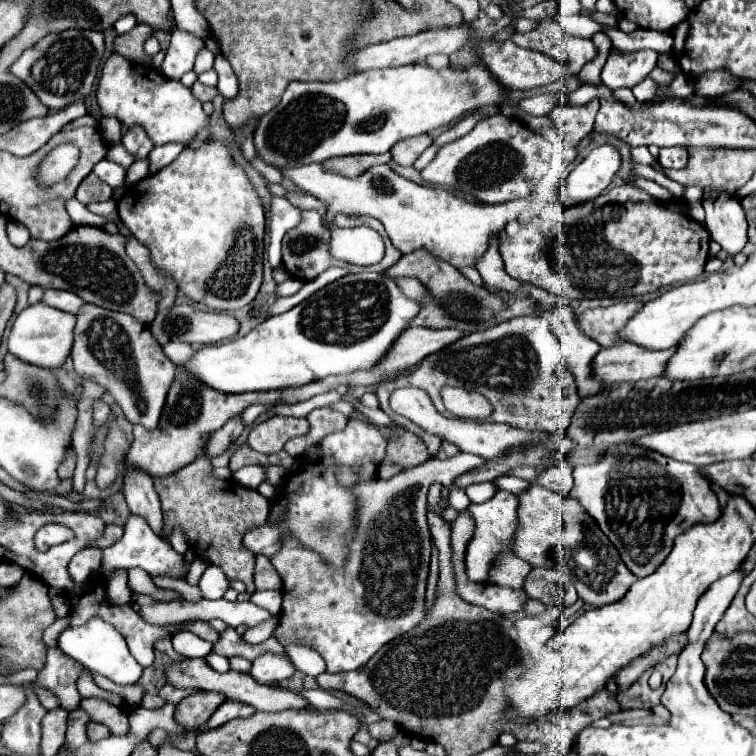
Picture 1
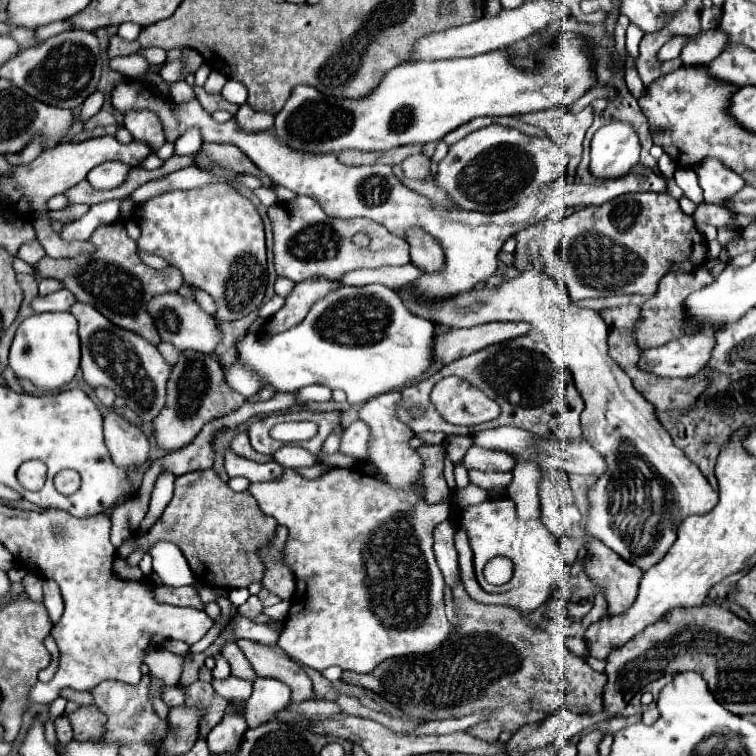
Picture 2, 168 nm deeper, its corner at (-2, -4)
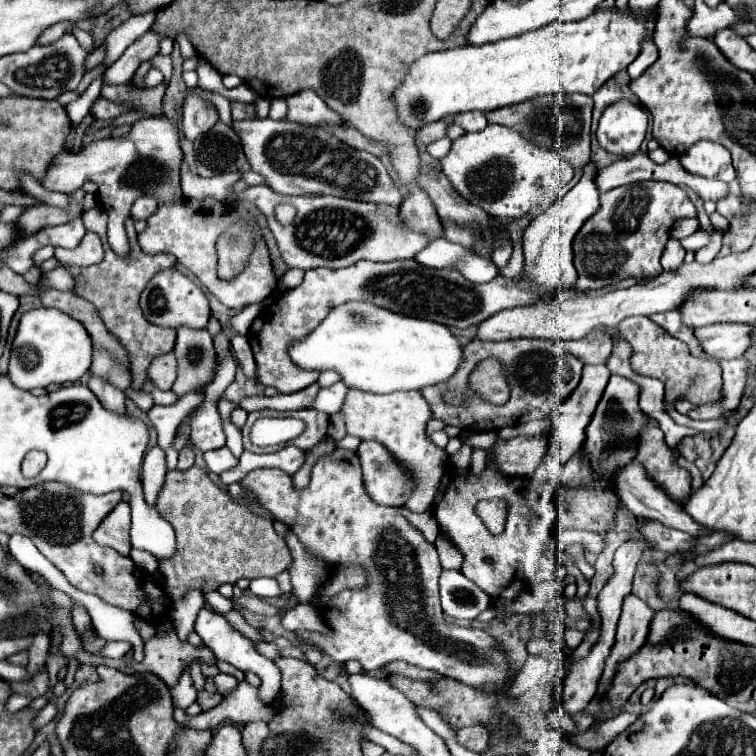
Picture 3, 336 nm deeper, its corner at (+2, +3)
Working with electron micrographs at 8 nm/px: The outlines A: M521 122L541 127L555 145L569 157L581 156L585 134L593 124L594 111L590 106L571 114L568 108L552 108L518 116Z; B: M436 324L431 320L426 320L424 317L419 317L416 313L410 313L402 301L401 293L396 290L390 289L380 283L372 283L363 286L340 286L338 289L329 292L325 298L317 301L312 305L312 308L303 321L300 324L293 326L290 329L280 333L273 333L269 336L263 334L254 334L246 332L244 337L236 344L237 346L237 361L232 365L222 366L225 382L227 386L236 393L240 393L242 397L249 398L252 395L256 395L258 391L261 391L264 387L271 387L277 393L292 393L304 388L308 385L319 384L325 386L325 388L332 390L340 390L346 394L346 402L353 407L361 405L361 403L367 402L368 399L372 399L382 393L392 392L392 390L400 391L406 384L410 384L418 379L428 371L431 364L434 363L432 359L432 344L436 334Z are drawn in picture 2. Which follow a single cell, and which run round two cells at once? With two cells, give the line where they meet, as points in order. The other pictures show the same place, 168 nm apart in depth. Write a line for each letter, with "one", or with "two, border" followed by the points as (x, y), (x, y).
A: one
B: one

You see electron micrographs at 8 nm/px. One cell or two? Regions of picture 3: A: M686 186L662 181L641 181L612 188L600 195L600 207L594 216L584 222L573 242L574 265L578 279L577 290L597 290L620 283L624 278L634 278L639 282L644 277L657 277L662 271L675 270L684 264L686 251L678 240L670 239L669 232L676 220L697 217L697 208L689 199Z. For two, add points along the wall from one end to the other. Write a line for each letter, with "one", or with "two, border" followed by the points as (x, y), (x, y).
A: two, border (670, 239), (661, 252), (659, 259), (663, 269)

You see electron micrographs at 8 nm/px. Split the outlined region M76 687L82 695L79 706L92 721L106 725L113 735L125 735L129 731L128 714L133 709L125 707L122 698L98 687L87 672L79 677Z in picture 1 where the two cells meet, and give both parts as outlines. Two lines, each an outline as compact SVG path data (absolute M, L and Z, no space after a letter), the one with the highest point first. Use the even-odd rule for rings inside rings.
M83 672L82 676L79 677L76 687L82 695L82 698L104 699L105 701L111 703L111 705L120 708L120 710L126 714L132 713L133 709L130 707L125 707L122 698L114 693L102 689L102 687L98 687L91 675L88 675L87 672Z
M81 698L79 703L92 721L106 725L113 735L125 735L129 731L128 714L108 701L98 698Z

